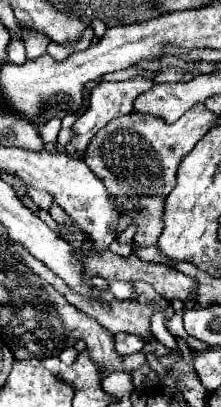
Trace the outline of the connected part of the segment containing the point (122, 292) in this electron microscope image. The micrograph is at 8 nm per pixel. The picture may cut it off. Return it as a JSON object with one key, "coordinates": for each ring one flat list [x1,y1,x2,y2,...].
{"coordinates":[[108,281,108,291,116,295,116,299,128,299,134,293,130,283,114,283,114,281]]}

